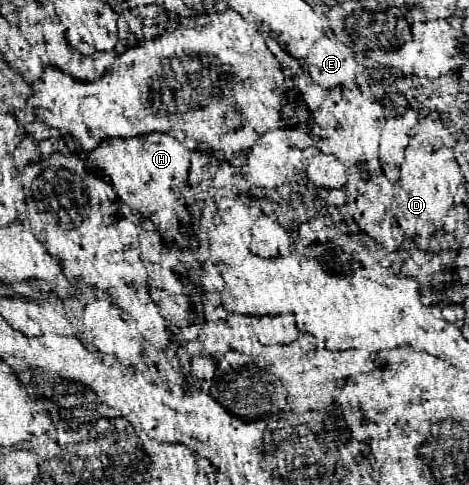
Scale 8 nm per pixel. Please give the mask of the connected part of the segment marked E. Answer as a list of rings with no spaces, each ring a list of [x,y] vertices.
[[[322,35],[316,45],[312,45],[304,63],[312,79],[324,91],[336,85],[352,85],[360,71],[360,65],[354,61],[354,53],[330,35]]]

